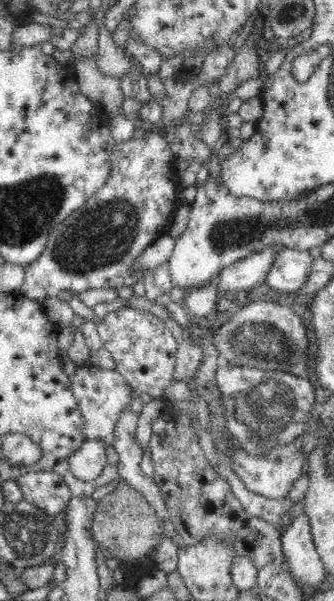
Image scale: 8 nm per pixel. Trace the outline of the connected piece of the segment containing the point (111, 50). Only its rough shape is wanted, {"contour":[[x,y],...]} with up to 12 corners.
{"contour":[[99,24],[99,71],[118,80],[134,71],[131,54]]}

